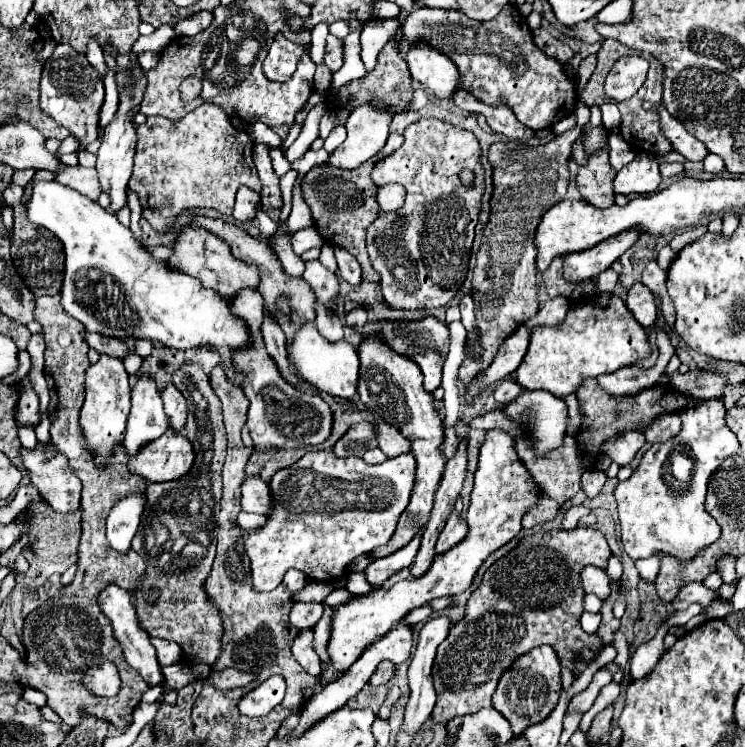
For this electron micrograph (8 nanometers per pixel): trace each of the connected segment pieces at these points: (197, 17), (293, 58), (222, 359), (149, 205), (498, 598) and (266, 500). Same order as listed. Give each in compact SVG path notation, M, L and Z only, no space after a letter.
M197 12L189 18L183 18L175 24L175 34L177 36L195 36L211 24L211 18L213 18L211 12Z
M277 32L269 54L263 60L263 74L275 82L287 82L297 70L297 60L305 52L309 52L309 48L301 48L299 44L293 44L281 32Z
M211 346L191 348L191 350L185 350L185 360L187 360L187 362L199 362L199 364L205 368L205 372L207 372L207 374L211 372L211 368L213 368L213 366L223 364L223 368L225 368L227 376L229 376L237 386L239 386L239 382L241 382L241 380L237 378L235 370L233 370L231 356L229 356L229 350L227 350L227 348L223 348L221 352L215 352Z
M201 104L199 108L209 108L209 112L193 110L181 120L149 116L145 124L137 126L137 146L129 188L139 194L143 218L159 234L165 234L173 218L183 210L205 206L205 208L215 208L223 214L231 214L233 204L235 204L235 192L239 186L249 186L255 192L261 190L261 182L257 178L257 170L253 164L253 156L251 156L251 150L253 150L251 136L243 130L235 130L229 124L227 114L219 106Z
M579 526L573 530L551 530L551 532L535 532L531 536L523 536L507 556L503 556L491 568L487 568L481 584L477 586L477 590L473 590L471 598L467 600L463 620L459 620L451 628L447 640L437 648L437 656L433 664L433 680L437 690L437 704L431 714L433 724L445 726L455 716L461 714L465 716L479 712L481 708L491 708L491 696L503 672L519 656L541 644L551 646L557 652L561 666L569 668L573 678L577 678L593 662L593 660L589 662L577 660L581 650L589 648L599 654L605 648L597 634L583 632L579 624L579 618L583 614L583 588L581 588L579 572L587 564L597 564L606 569L609 554L611 550L607 546L607 540L599 530Z
M259 476L245 478L245 484L241 484L241 508L245 512L265 514L269 512L269 506L271 506L269 486Z

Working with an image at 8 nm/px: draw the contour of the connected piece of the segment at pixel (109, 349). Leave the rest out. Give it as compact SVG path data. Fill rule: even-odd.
M85 332L85 342L95 348L99 354L107 354L107 356L117 356L123 358L127 356L127 344L123 340L117 340L113 336L101 336L101 334L93 334L93 332Z

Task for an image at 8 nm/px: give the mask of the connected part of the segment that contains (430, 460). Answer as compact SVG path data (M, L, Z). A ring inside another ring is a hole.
M365 338L357 352L361 360L361 370L359 370L361 402L371 412L377 412L387 424L397 426L397 430L411 442L411 454L417 460L413 496L399 518L397 530L393 532L391 540L385 546L379 546L373 550L375 558L383 558L393 554L397 548L403 548L421 530L421 524L425 526L429 520L429 512L433 508L433 494L439 486L439 480L445 468L445 456L439 452L439 444L443 442L443 422L437 408L433 406L435 402L433 394L425 392L423 376L419 372L419 366L413 360L393 352L377 338Z

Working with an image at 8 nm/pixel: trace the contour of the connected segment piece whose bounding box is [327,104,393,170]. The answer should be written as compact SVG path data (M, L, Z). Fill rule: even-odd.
M373 104L359 106L345 122L347 140L329 156L327 164L349 170L375 156L385 146L391 118L393 114L385 112L385 108L373 108Z

